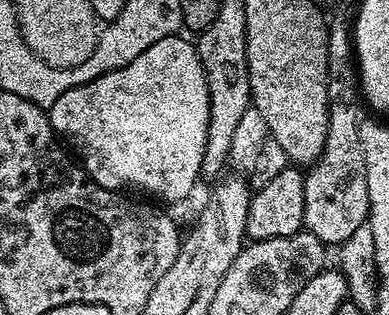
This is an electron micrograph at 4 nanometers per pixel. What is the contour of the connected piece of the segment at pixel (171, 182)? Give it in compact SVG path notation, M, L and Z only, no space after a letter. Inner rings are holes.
M176 33L149 45L149 49L123 68L61 93L49 108L56 136L63 141L68 139L75 146L87 178L99 187L120 193L144 191L155 199L179 203L194 189L195 182L200 182L199 170L209 133L209 89L198 46L181 36Z

